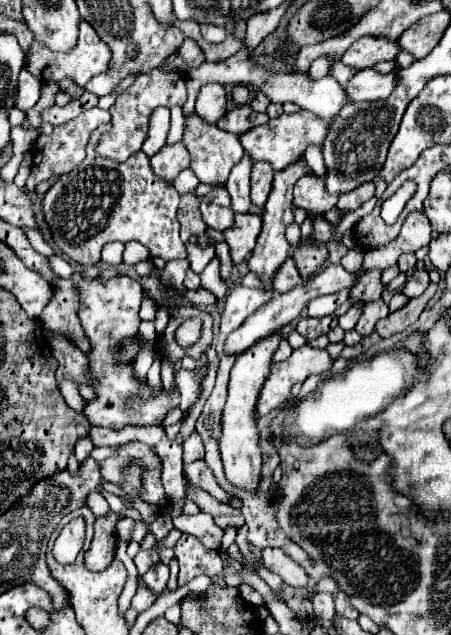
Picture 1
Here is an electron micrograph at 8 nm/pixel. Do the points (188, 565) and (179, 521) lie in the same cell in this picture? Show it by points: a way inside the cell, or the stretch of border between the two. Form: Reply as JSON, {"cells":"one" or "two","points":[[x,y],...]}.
{"cells":"two","points":[[182,533],[191,534],[198,538],[206,547],[206,550],[222,553]]}

